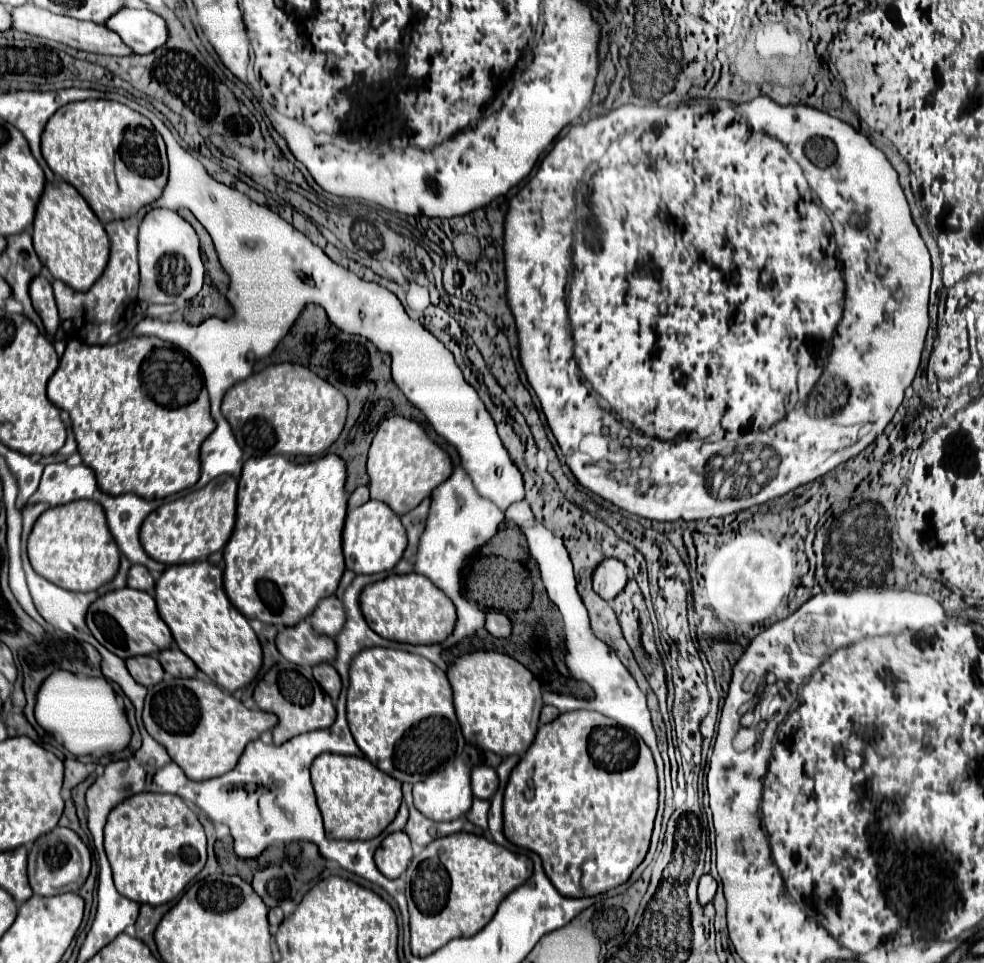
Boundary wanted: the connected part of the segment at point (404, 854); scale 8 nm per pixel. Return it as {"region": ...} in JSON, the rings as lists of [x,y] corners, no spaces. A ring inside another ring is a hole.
{"region":[[[396,831],[396,833],[390,833],[380,843],[380,847],[376,849],[374,861],[376,861],[378,871],[384,877],[398,879],[406,871],[410,857],[412,857],[412,847],[410,847],[408,835],[402,831]]]}

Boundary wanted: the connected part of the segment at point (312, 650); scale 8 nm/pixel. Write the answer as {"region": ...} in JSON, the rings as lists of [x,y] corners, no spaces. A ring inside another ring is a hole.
{"region":[[[300,621],[294,627],[282,627],[276,635],[276,647],[280,655],[296,665],[312,667],[322,661],[334,661],[334,641],[324,635],[316,635],[308,621]]]}

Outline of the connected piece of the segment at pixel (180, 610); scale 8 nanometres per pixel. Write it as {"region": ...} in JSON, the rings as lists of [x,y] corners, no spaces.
{"region":[[[208,561],[170,565],[156,581],[154,599],[158,613],[170,627],[178,649],[188,655],[216,685],[228,693],[234,693],[256,677],[262,665],[258,637],[248,619],[228,601],[222,587],[222,571],[216,565]]]}

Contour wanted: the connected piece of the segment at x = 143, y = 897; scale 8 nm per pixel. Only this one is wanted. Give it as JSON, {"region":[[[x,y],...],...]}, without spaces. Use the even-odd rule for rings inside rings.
{"region":[[[140,793],[116,805],[104,827],[104,849],[118,893],[148,905],[178,897],[206,863],[206,835],[198,817],[178,795],[164,793]],[[166,853],[172,857],[166,859]]]}

